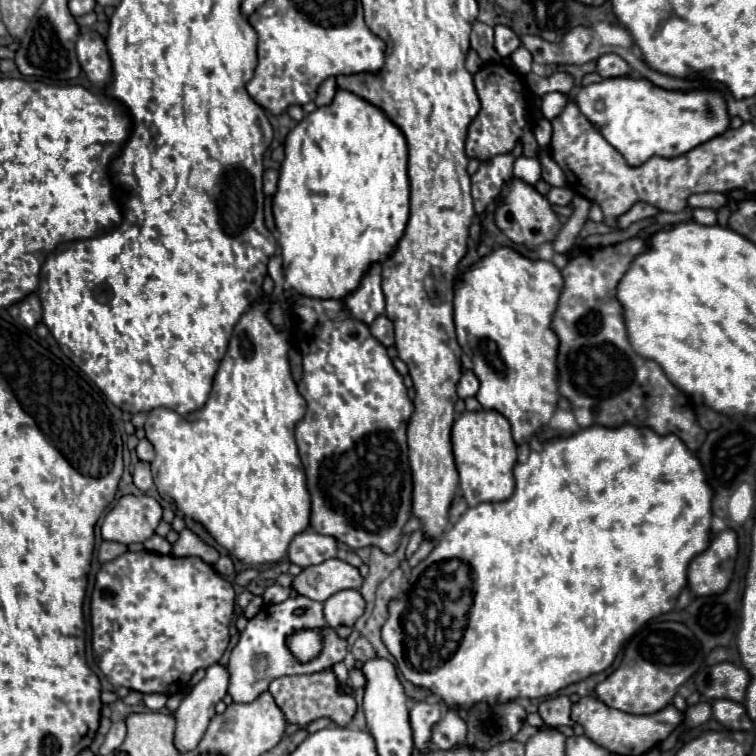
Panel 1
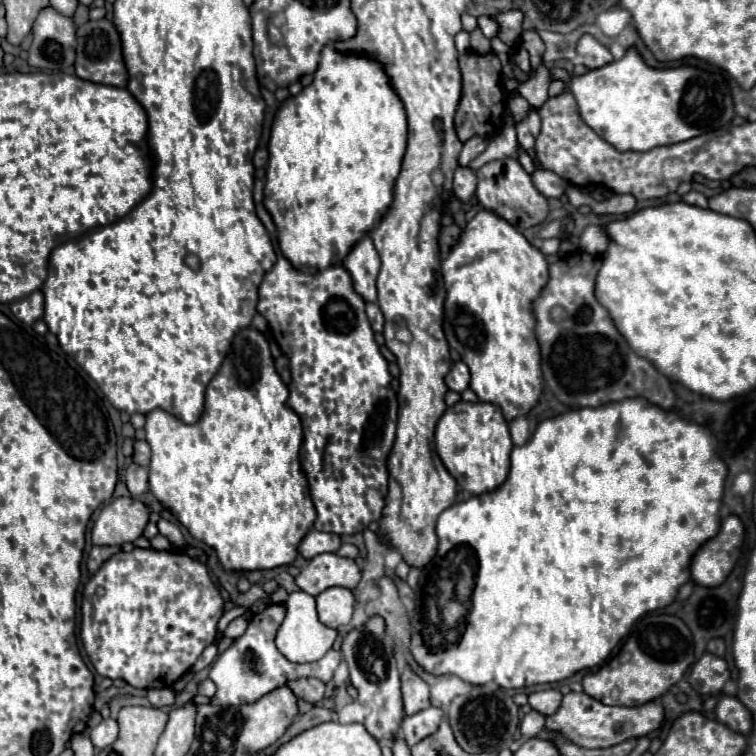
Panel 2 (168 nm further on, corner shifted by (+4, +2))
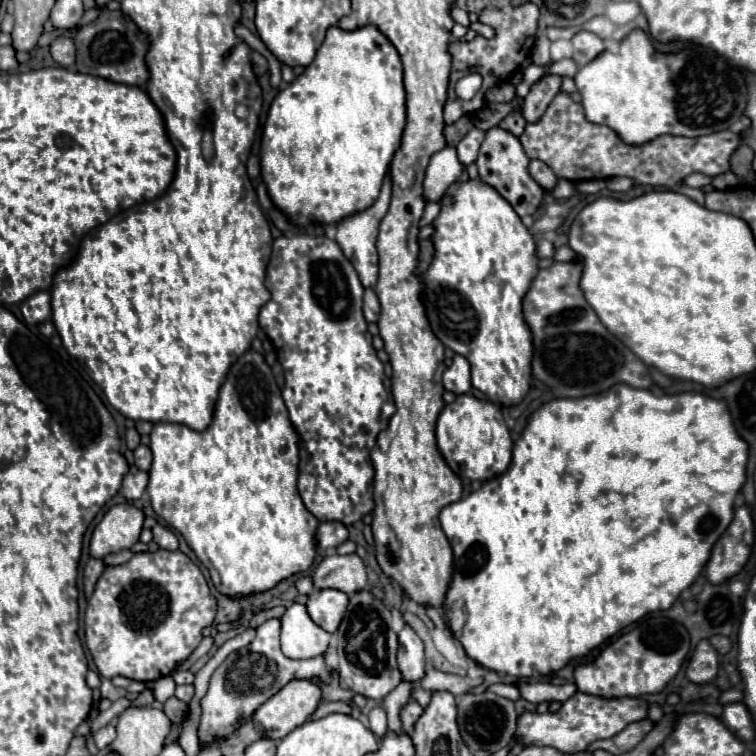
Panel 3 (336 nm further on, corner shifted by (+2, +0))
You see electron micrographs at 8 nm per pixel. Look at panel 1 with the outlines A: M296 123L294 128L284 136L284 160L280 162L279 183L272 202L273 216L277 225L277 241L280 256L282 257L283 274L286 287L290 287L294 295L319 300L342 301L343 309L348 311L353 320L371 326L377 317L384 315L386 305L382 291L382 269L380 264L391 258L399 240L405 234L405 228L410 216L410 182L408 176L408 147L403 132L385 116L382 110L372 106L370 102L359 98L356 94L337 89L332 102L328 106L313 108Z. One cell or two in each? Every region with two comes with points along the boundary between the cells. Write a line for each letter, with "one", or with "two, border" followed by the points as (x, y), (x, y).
A: two, border (379, 265), (375, 263), (363, 276), (358, 287), (341, 300)

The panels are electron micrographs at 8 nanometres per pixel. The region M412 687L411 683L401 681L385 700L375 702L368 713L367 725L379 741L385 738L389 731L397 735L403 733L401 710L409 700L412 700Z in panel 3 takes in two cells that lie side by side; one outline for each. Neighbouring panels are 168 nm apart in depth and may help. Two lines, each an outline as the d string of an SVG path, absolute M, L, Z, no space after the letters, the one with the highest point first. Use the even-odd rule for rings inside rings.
M401 681L397 688L392 690L385 700L381 702L387 716L388 730L393 734L401 735L403 733L401 710L409 700L412 700L412 687L411 683Z
M375 702L375 705L368 714L367 725L372 730L373 734L375 734L377 739L381 741L390 731L388 730L387 716L382 703Z

